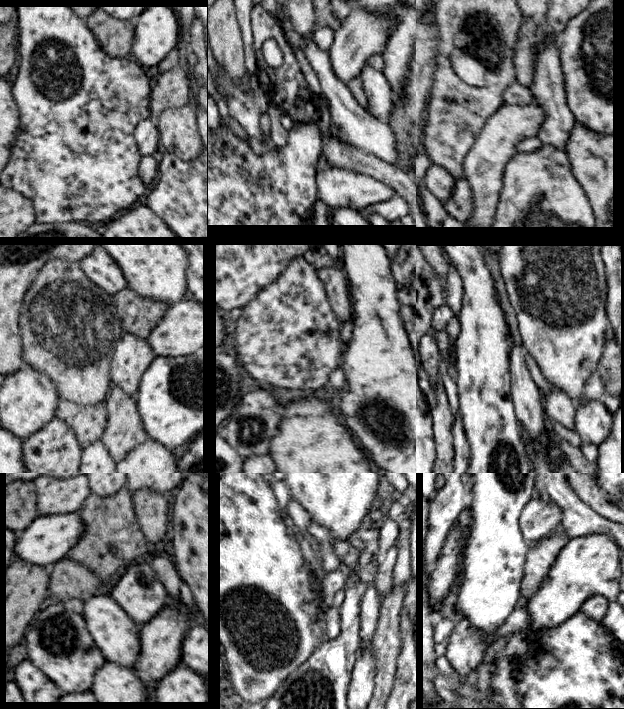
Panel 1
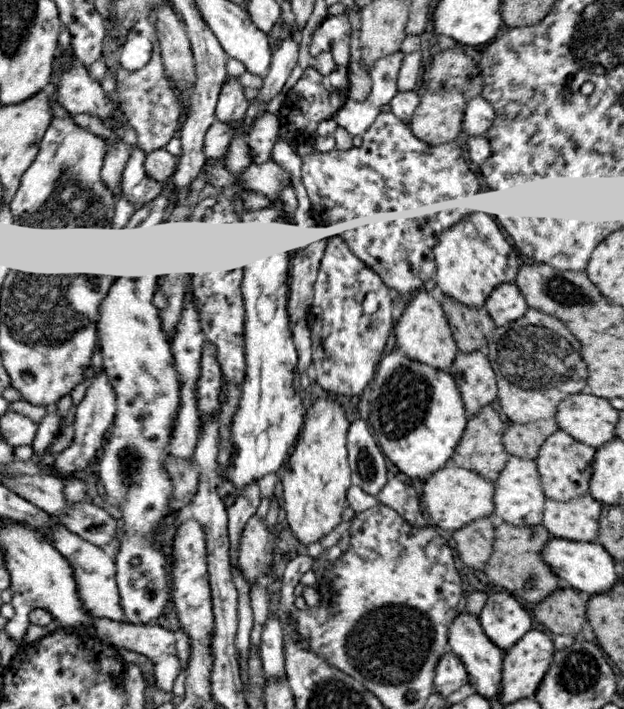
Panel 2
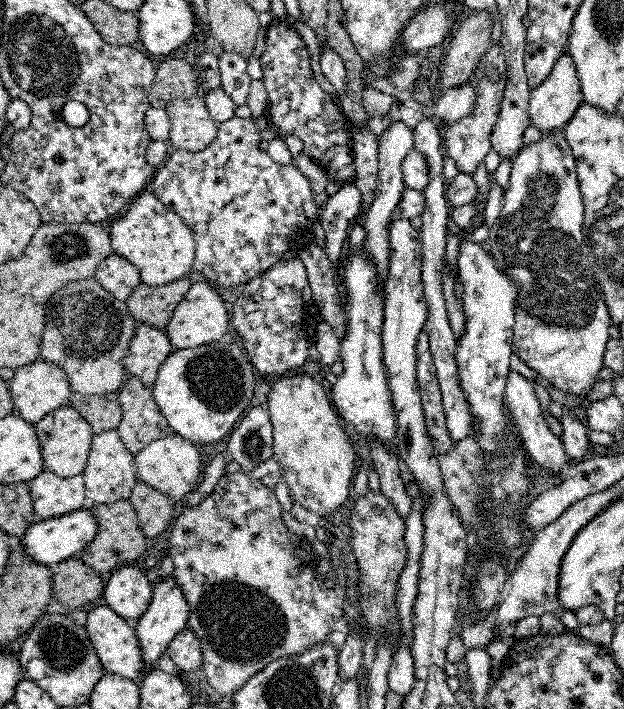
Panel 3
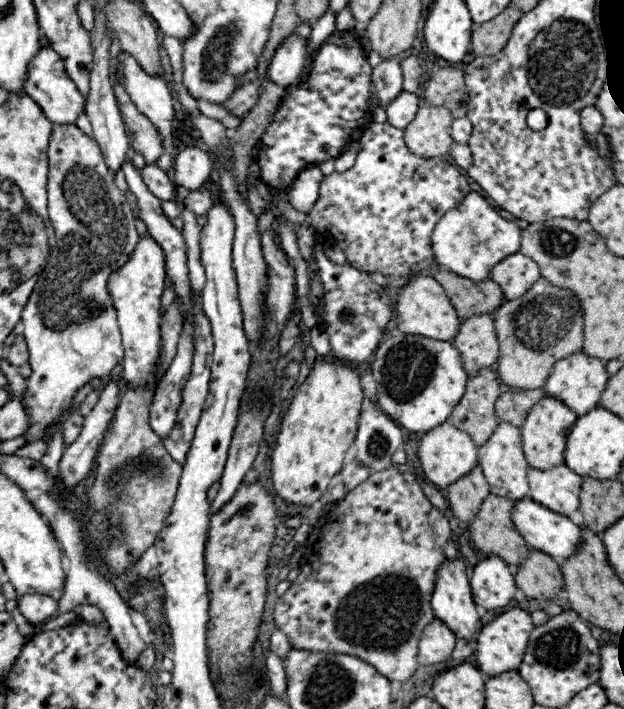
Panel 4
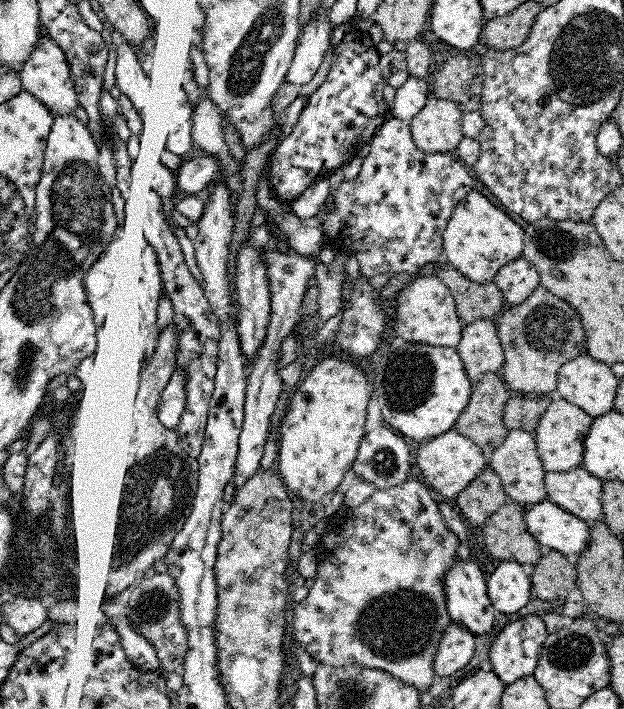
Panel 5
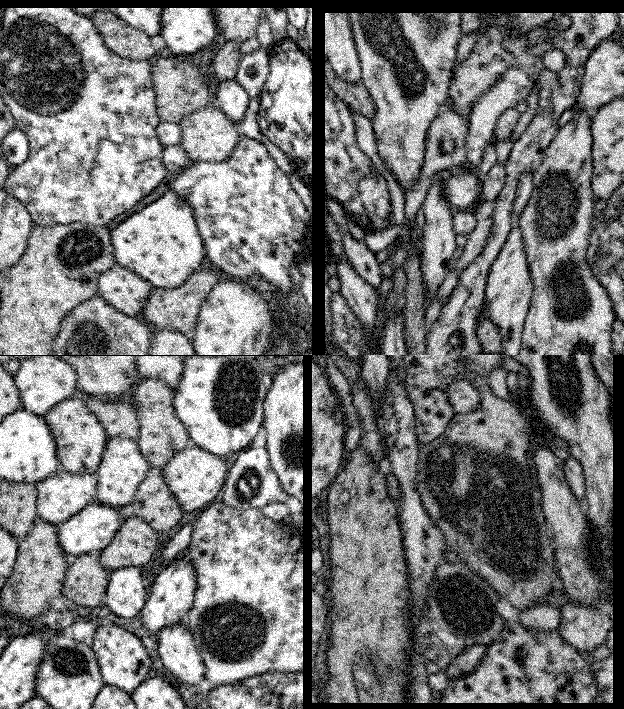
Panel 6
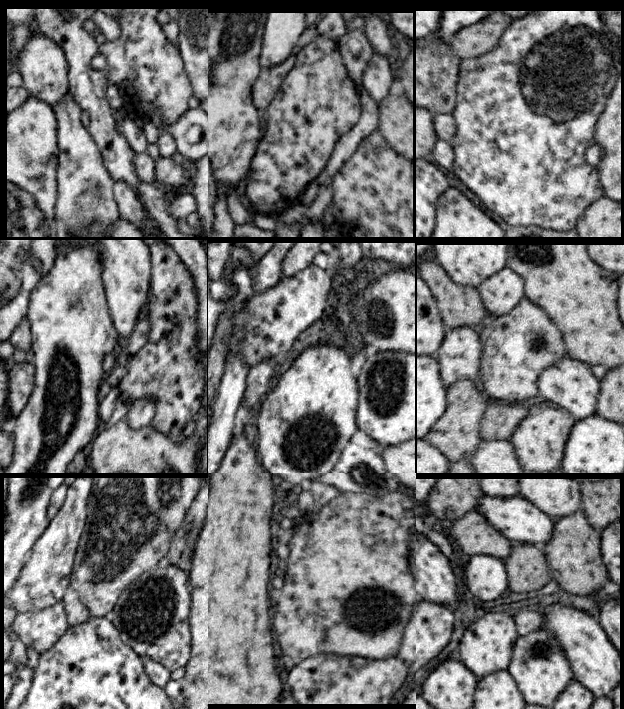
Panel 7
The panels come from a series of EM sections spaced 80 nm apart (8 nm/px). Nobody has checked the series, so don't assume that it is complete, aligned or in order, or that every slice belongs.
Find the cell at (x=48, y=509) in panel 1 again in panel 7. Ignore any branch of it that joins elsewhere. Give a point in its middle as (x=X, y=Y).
(x=556, y=496)

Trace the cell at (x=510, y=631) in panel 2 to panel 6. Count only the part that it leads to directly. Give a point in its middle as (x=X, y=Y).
(x=126, y=595)

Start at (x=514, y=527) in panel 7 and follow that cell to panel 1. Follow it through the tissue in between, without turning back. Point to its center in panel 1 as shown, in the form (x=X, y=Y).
(x=46, y=542)

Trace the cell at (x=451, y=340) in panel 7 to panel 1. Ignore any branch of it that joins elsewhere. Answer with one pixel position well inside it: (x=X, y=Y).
(x=133, y=356)

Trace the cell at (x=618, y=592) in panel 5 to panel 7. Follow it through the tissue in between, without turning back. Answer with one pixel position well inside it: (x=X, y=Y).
(x=573, y=556)

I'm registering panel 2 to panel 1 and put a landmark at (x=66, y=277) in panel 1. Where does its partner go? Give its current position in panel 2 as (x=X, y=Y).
(x=545, y=323)

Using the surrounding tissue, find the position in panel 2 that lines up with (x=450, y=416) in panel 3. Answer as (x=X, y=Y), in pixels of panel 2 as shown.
(x=184, y=429)

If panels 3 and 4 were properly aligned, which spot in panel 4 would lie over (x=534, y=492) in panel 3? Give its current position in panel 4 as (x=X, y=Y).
(x=93, y=490)

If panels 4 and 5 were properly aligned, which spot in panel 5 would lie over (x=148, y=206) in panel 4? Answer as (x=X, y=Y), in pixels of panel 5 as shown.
(x=153, y=209)

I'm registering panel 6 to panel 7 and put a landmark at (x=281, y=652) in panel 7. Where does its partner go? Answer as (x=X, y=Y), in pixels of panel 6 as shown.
(x=316, y=657)

